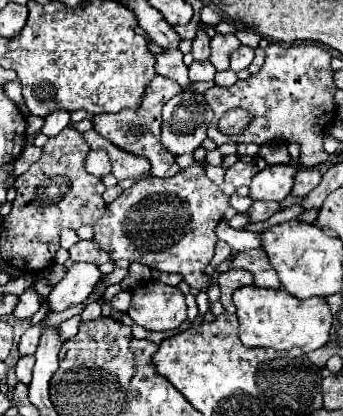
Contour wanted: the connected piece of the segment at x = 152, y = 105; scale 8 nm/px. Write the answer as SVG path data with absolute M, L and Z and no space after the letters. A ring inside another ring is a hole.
M154 76L154 80L150 80L150 84L146 86L146 92L142 96L140 108L134 114L132 114L132 110L122 110L118 114L98 114L98 116L94 116L94 130L102 138L110 140L116 148L146 158L152 164L152 176L156 176L156 178L176 176L178 172L182 172L182 168L176 164L176 156L170 156L162 148L162 142L160 142L160 132L162 132L160 112L162 112L162 106L170 98L180 94L180 92L182 92L182 86L174 84L174 80L162 78L162 76ZM168 170L170 170L170 174L168 174Z

